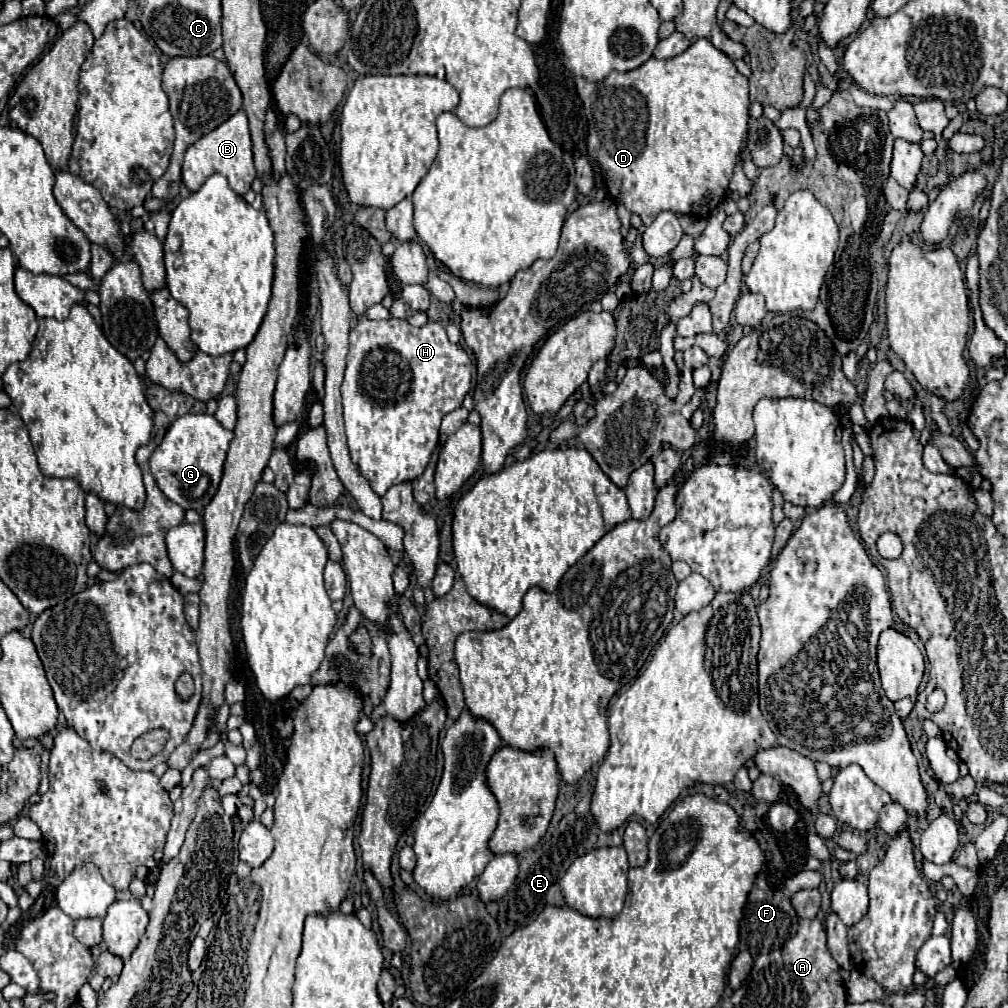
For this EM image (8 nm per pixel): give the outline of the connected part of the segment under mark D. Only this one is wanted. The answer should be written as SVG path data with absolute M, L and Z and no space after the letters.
M698 38L696 42L690 44L690 48L686 52L682 52L680 56L668 58L668 60L656 60L650 58L646 64L642 64L638 70L630 70L626 74L618 74L612 72L602 84L594 84L594 82L586 82L584 78L576 78L576 88L578 88L578 96L584 104L584 114L588 118L588 154L600 164L604 180L606 180L606 188L608 188L608 196L614 202L620 202L626 206L626 210L630 214L638 214L644 222L644 226L650 226L654 222L654 218L664 212L670 210L676 216L702 216L706 218L720 202L726 200L728 196L728 184L732 178L732 170L738 162L740 152L746 146L746 132L748 132L748 78L744 78L732 64L730 58L726 58L726 54L722 54L720 50L716 50L706 38Z

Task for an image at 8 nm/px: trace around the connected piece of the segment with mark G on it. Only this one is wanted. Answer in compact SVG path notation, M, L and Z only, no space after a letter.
M186 414L176 418L150 458L152 476L164 496L184 510L196 510L202 514L204 506L218 490L224 458L232 438L232 430L222 428L222 424L210 414Z

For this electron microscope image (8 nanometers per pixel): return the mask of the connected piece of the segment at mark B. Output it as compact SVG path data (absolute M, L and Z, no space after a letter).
M240 110L238 114L234 114L230 120L226 120L224 124L220 124L216 130L212 130L210 134L202 136L200 140L196 140L184 154L184 164L182 164L182 182L184 186L194 192L198 190L198 186L202 186L202 182L214 174L220 172L222 176L226 176L230 188L238 194L246 194L250 190L252 180L256 178L256 170L254 170L254 162L252 162L252 144L250 144L250 130L248 130L248 118L244 114L244 110Z

